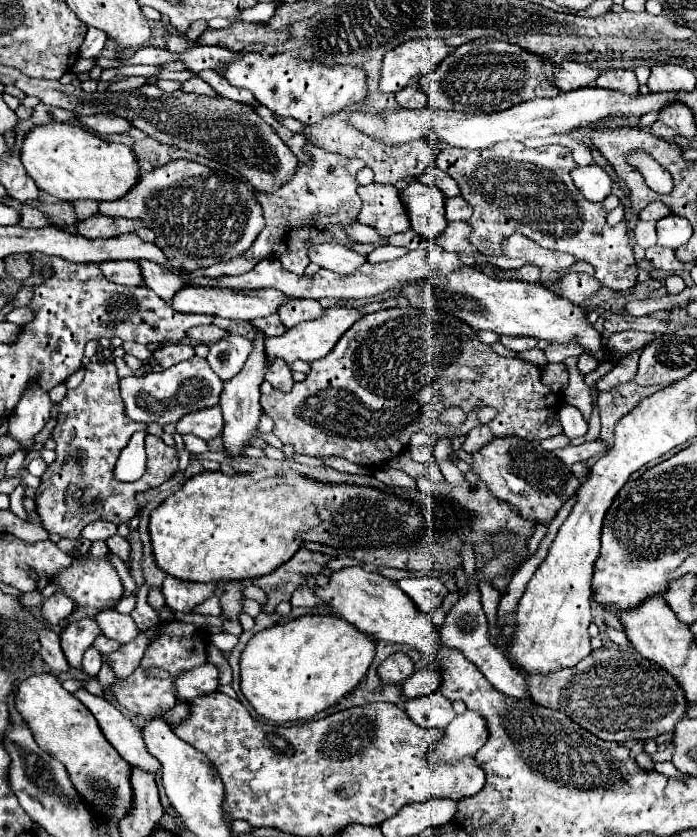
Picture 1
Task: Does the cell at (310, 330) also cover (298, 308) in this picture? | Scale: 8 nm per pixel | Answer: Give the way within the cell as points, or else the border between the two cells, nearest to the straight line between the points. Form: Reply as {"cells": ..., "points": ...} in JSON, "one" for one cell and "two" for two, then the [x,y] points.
{"cells":"two","points":[[286,329],[292,329],[293,327],[296,327],[299,323],[304,323],[305,321],[321,318],[325,314],[326,309]]}

